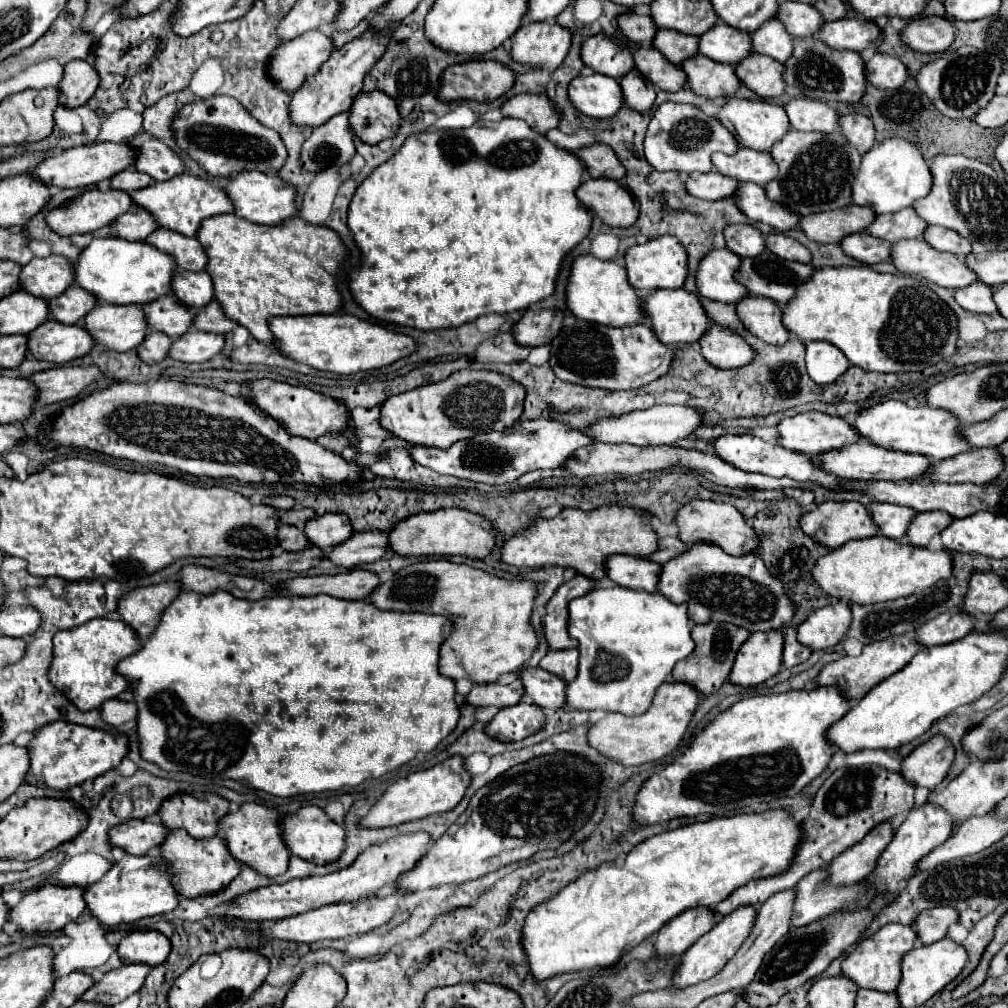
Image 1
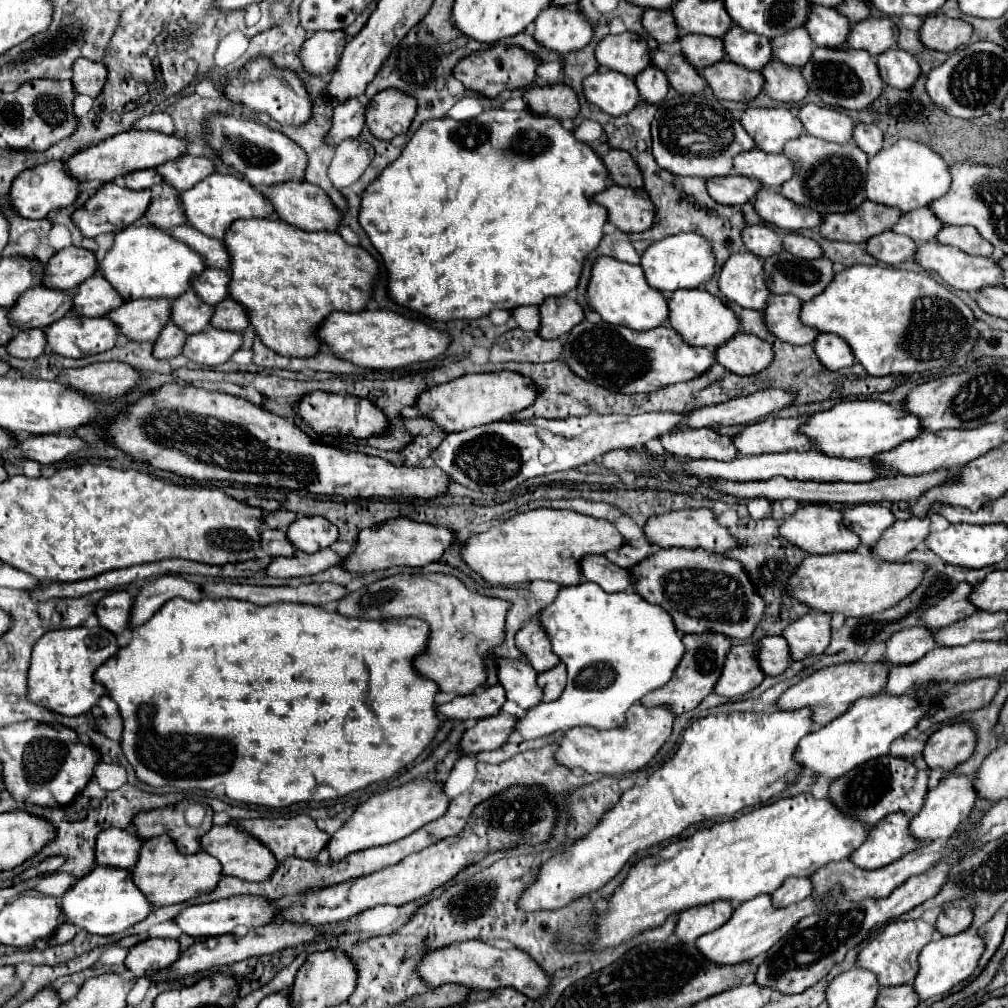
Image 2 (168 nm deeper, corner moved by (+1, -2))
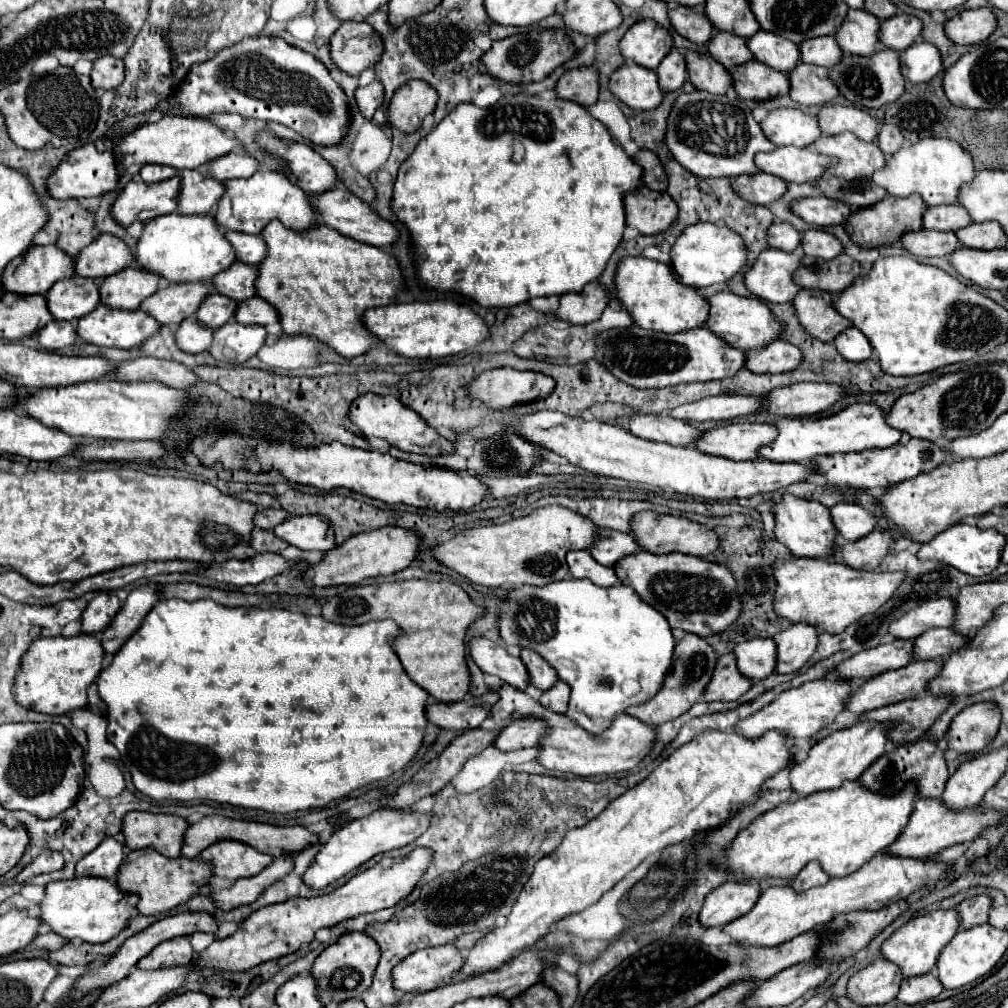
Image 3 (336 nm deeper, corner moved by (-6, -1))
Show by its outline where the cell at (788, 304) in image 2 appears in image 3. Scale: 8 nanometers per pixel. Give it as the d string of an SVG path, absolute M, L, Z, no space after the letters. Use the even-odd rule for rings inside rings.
M801 290L795 300L795 312L799 318L801 328L821 342L831 342L839 332L843 332L849 324L831 308L833 296L827 292L815 290Z

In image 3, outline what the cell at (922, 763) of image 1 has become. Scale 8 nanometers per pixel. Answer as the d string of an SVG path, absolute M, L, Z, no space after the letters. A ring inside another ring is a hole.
M979 702L961 710L947 730L949 748L957 754L977 754L985 750L999 730L999 720L1001 712L991 702Z

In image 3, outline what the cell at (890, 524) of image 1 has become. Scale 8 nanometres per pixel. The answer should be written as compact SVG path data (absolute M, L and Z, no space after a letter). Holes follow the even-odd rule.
M847 502L833 506L831 508L831 518L833 518L833 524L835 524L837 532L847 542L861 540L863 536L873 532L875 526L879 524L879 516L867 512L859 504L847 504Z

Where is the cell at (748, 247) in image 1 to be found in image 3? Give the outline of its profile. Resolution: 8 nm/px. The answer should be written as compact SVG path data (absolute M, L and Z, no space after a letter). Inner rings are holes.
M773 222L767 228L767 244L771 248L777 250L785 250L785 252L795 252L797 246L801 244L801 234L785 222Z

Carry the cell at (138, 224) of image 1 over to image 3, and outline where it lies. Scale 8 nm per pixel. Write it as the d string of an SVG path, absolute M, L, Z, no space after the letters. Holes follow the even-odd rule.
M199 168L181 172L181 190L177 196L177 212L185 216L215 214L223 182L203 176Z

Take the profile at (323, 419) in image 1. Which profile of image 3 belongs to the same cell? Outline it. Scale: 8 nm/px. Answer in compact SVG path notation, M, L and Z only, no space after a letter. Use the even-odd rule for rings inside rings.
M367 392L359 396L351 408L349 408L349 420L353 426L357 426L361 432L365 432L367 438L383 438L391 446L397 446L405 452L417 452L417 454L429 454L429 456L439 456L439 454L453 454L453 442L439 436L431 426L427 426L417 412L411 408L403 406L395 396L379 396L373 392Z

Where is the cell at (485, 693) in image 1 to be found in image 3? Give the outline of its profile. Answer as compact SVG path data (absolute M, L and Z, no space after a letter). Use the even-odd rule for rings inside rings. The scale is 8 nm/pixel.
M487 692L479 698L459 702L433 702L427 706L427 716L431 724L463 732L481 726L481 722L489 716L491 706L497 700L499 700L497 692Z

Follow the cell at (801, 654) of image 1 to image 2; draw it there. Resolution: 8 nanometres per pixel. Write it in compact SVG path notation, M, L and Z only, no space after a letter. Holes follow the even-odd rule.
M764 637L758 641L758 665L766 675L780 675L792 663L784 637Z

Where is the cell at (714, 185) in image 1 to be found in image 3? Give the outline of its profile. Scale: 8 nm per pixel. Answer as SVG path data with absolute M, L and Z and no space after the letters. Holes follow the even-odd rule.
M755 172L755 174L741 174L731 180L731 188L737 196L751 204L769 204L785 194L787 184L771 174Z

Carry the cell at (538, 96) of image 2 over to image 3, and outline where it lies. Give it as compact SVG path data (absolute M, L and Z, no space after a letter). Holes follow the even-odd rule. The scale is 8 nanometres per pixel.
M575 68L561 76L561 80L555 86L557 98L573 100L581 106L593 106L597 102L599 94L599 82L595 76L595 68Z

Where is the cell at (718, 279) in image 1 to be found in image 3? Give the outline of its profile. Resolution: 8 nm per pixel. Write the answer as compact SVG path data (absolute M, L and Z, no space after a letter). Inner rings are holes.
M763 250L753 266L745 272L747 290L769 304L791 302L801 290L793 284L791 272L799 266L801 252L783 252L783 250Z

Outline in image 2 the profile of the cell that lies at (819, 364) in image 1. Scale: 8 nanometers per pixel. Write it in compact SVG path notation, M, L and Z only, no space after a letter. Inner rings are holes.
M834 333L818 335L814 341L814 349L822 365L834 371L842 367L850 367L856 361L854 353L848 349L848 343L842 337L836 337Z

